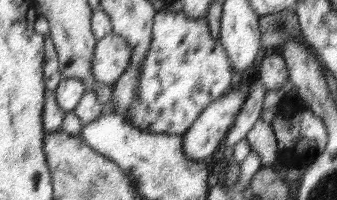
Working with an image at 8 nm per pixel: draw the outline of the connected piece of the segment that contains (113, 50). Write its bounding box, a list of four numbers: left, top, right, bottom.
[93,31,131,85]

